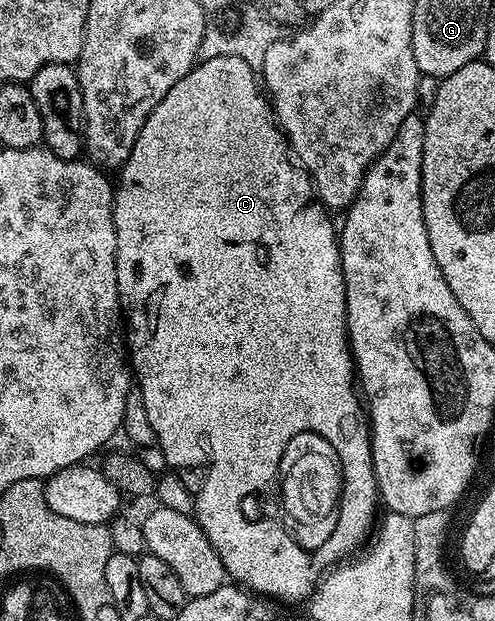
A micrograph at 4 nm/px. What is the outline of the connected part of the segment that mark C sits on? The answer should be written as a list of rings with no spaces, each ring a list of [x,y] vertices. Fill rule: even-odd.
[[[224,55],[206,56],[200,63],[193,66],[193,69],[183,79],[179,79],[179,83],[175,83],[175,87],[171,87],[171,91],[167,91],[167,95],[163,95],[163,99],[155,107],[155,111],[151,111],[151,115],[143,123],[143,127],[139,131],[139,135],[135,139],[135,147],[131,147],[131,155],[121,166],[115,177],[115,188],[113,191],[113,222],[117,228],[117,290],[121,296],[121,312],[123,314],[123,325],[127,330],[127,357],[131,362],[132,372],[135,374],[136,388],[140,389],[143,395],[143,407],[147,411],[147,423],[151,423],[153,435],[155,438],[156,448],[161,448],[161,453],[165,456],[165,461],[174,470],[181,469],[205,469],[209,465],[209,474],[201,481],[201,490],[195,493],[195,520],[197,526],[205,532],[207,539],[211,543],[211,547],[215,547],[215,551],[219,555],[219,559],[223,559],[223,567],[226,574],[236,584],[258,594],[264,595],[269,599],[276,599],[278,602],[284,601],[301,601],[312,597],[313,590],[318,581],[321,580],[323,574],[334,563],[340,562],[342,559],[348,558],[350,555],[356,554],[368,542],[371,534],[375,529],[375,518],[378,516],[379,510],[379,494],[377,492],[377,480],[375,479],[375,471],[373,470],[373,456],[371,455],[371,443],[369,442],[369,422],[367,420],[366,410],[363,408],[362,398],[359,396],[359,386],[355,380],[355,366],[353,363],[353,352],[349,349],[349,331],[345,328],[345,280],[343,279],[343,271],[341,270],[341,247],[339,244],[339,233],[335,228],[335,221],[331,218],[330,210],[326,209],[317,199],[317,194],[313,192],[313,180],[306,170],[302,169],[300,164],[291,156],[289,142],[285,140],[284,133],[277,125],[273,115],[272,108],[267,100],[266,94],[263,92],[262,86],[259,84],[258,78],[255,76],[255,69],[250,62],[243,60],[241,57],[226,57]],[[309,428],[317,429],[321,434],[325,434],[328,442],[335,447],[335,452],[340,456],[340,460],[344,462],[344,500],[339,505],[341,521],[338,524],[339,536],[329,541],[325,545],[325,550],[316,555],[307,555],[306,552],[300,552],[290,542],[288,538],[284,538],[279,531],[271,531],[265,525],[257,525],[249,522],[246,510],[243,508],[243,502],[247,495],[251,495],[251,491],[255,491],[263,487],[274,476],[274,468],[279,463],[279,459],[283,455],[283,446],[291,439],[291,435],[298,433],[298,430],[306,431]]]

